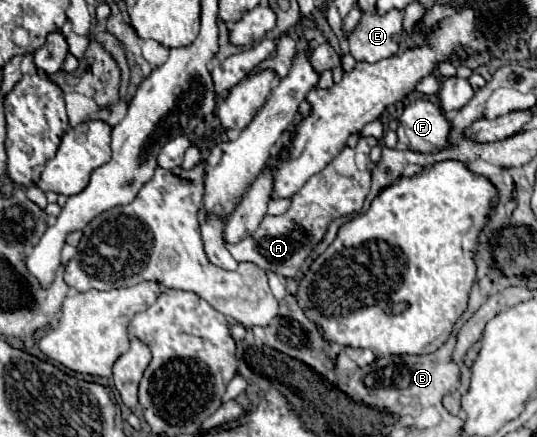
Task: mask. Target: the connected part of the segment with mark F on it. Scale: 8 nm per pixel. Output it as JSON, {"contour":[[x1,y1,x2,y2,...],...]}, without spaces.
{"contour":[[417,99,405,107,399,117,397,135,407,143,411,151,437,153,449,147,451,121,445,117,443,109,425,99]]}

